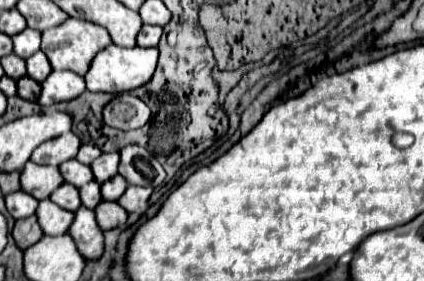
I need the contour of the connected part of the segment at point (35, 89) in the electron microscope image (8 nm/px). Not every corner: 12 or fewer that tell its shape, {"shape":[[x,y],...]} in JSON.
{"shape":[[29,76],[17,80],[17,94],[37,102],[41,88]]}

